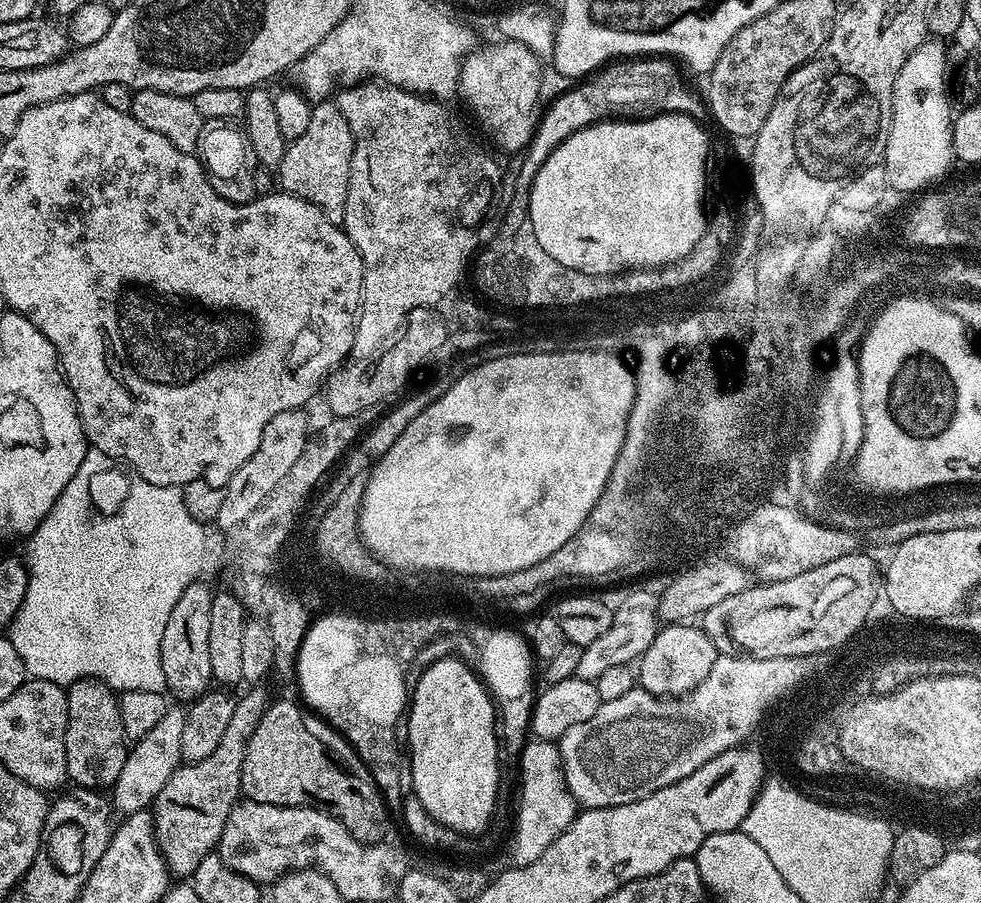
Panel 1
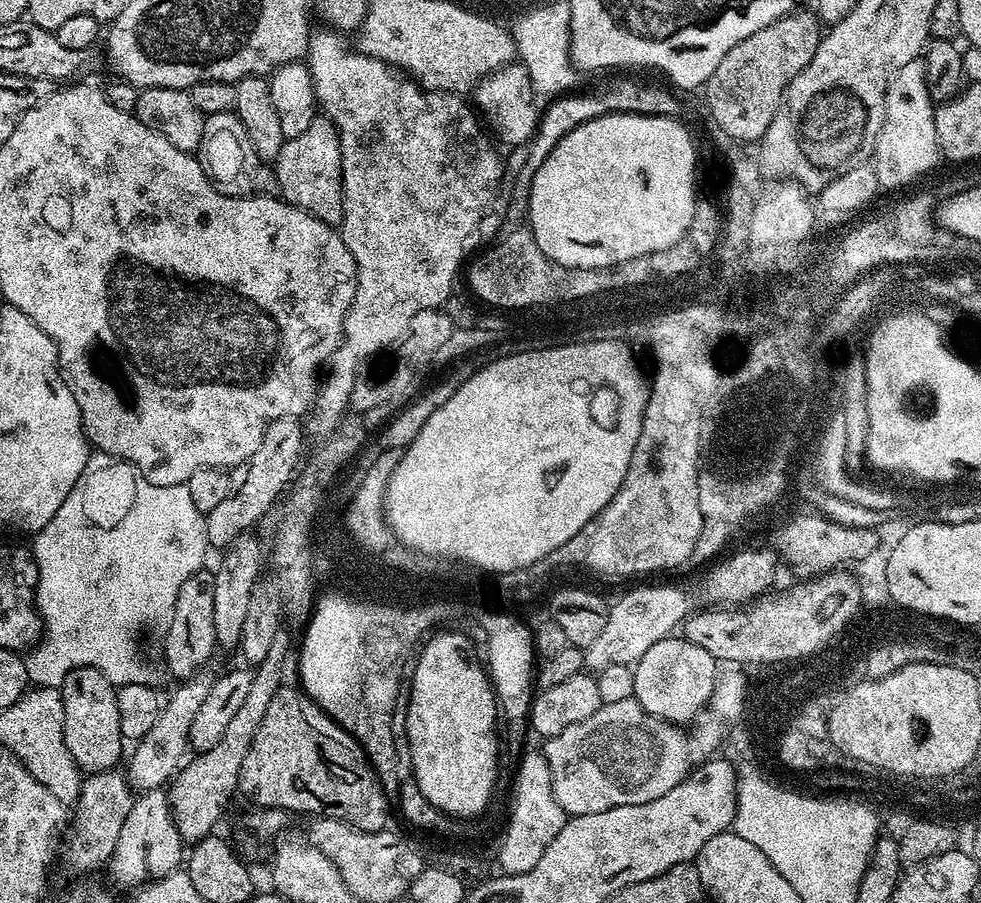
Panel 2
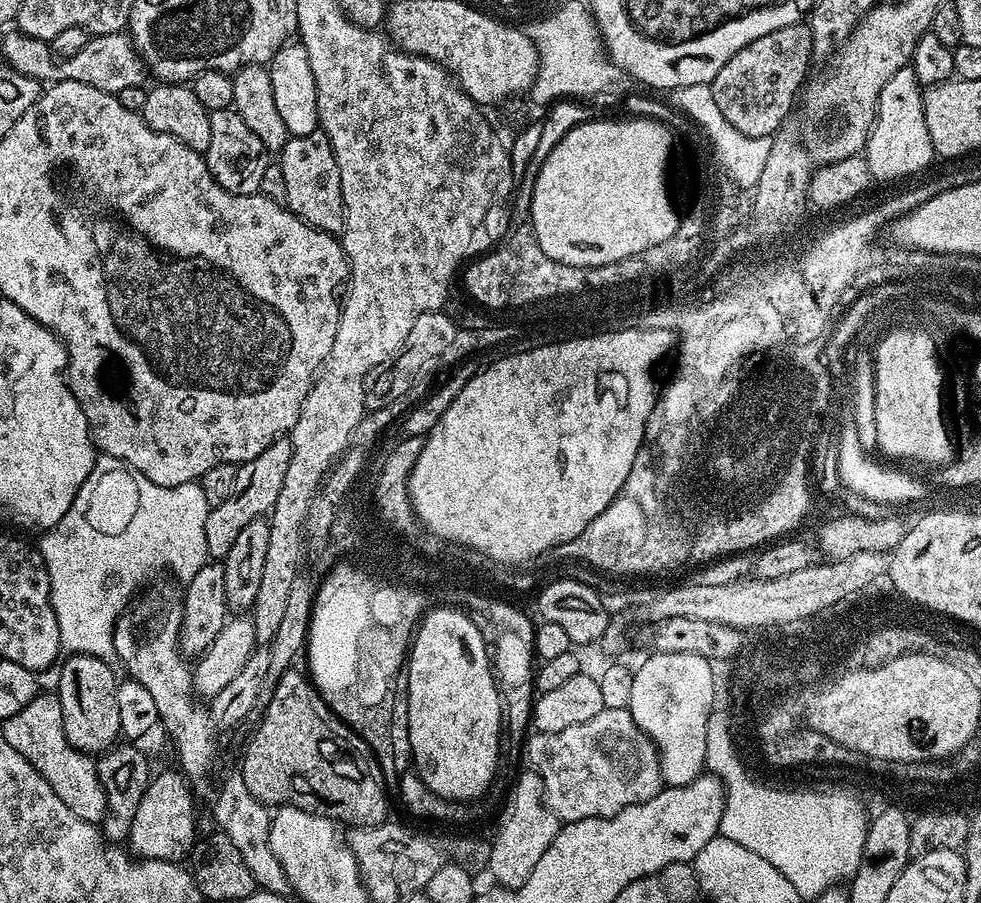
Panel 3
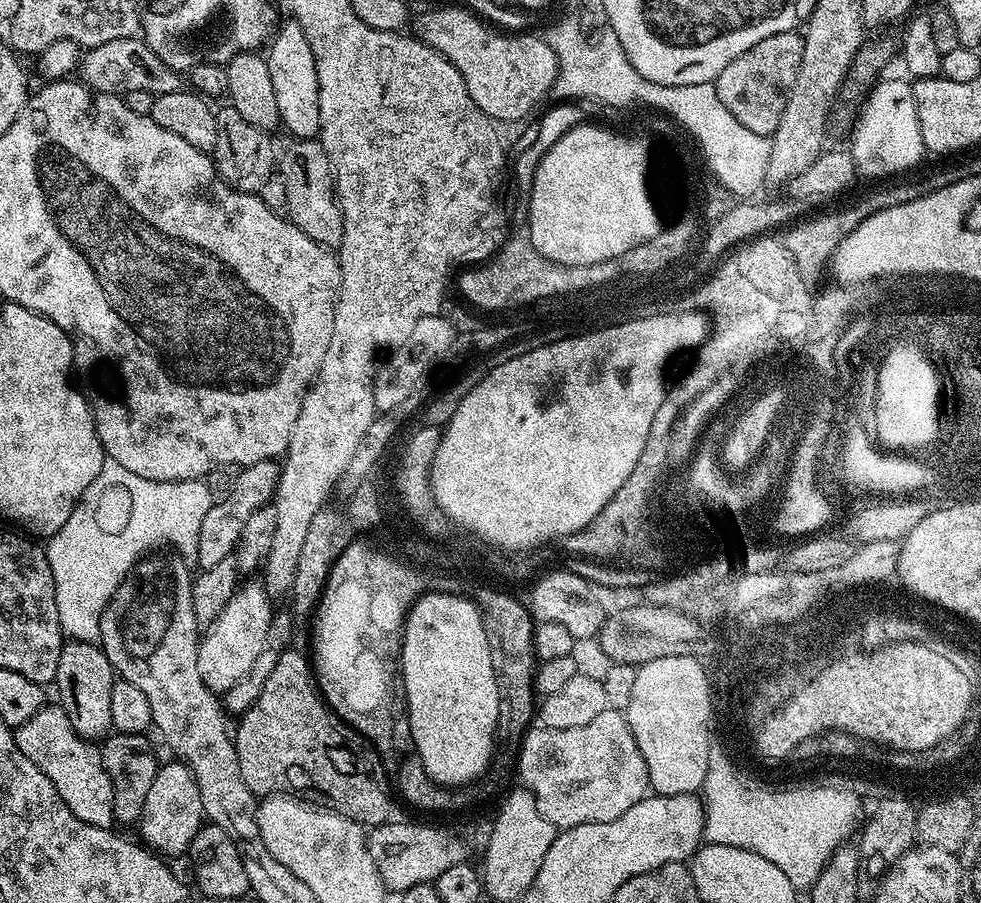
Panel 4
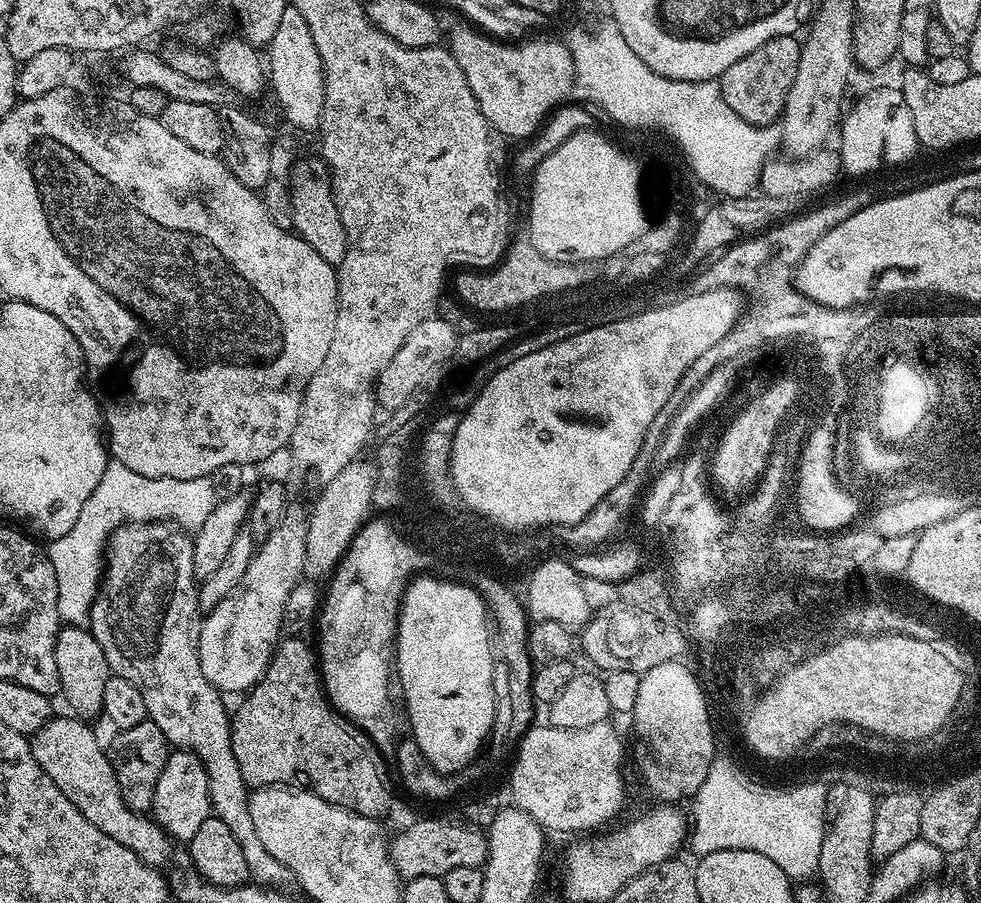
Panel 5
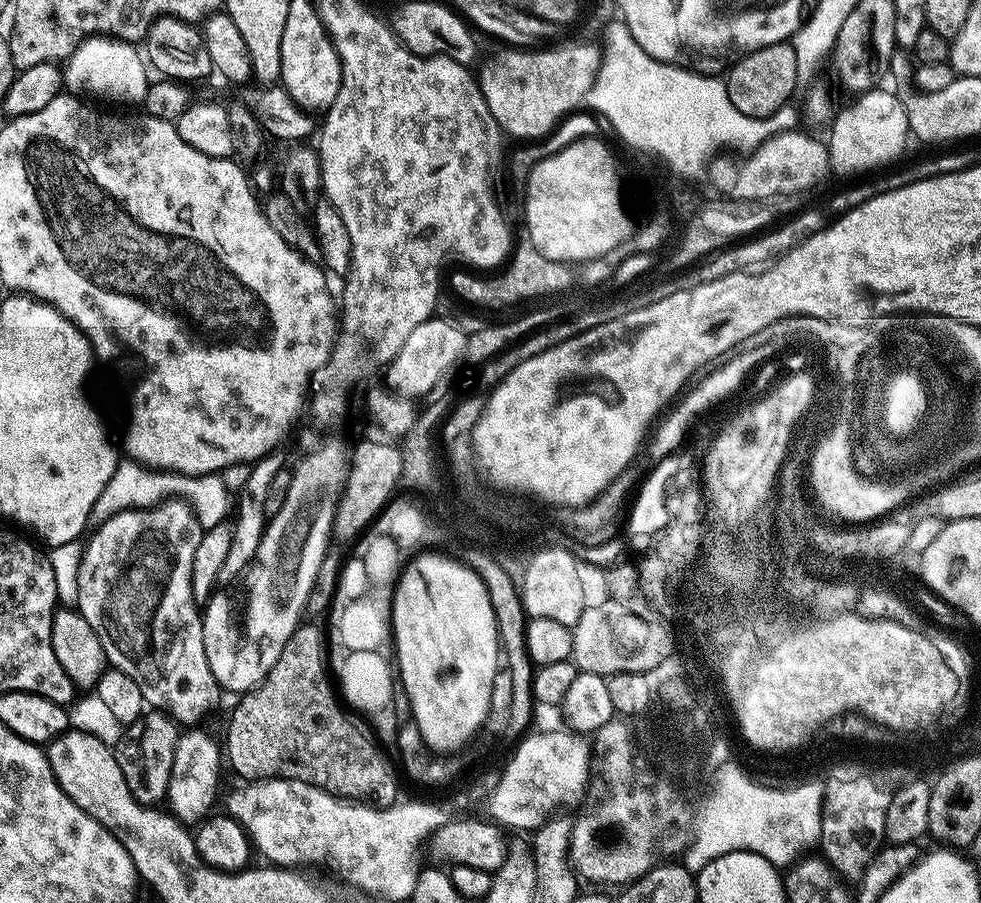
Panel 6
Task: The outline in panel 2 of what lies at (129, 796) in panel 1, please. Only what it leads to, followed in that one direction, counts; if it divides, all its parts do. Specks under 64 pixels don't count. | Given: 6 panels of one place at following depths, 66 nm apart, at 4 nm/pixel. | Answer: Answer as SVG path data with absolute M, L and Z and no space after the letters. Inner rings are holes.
M201 670L189 680L177 683L176 689L164 700L162 714L158 714L157 724L150 729L150 734L142 738L135 745L136 753L129 755L126 775L128 783L137 793L149 792L155 788L164 788L172 777L180 771L190 752L188 735L190 734L190 722L194 722L194 714L198 714L198 706L202 706L202 698L210 694L210 688L214 686L216 676L208 670Z

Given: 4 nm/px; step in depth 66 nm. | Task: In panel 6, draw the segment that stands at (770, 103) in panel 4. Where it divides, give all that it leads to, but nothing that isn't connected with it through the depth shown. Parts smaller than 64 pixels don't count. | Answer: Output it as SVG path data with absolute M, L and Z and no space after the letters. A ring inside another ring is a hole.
M791 43L762 46L753 52L743 53L737 60L740 61L727 69L726 83L730 102L734 102L742 114L750 118L766 118L793 99L792 91L798 87L798 58L794 58Z

